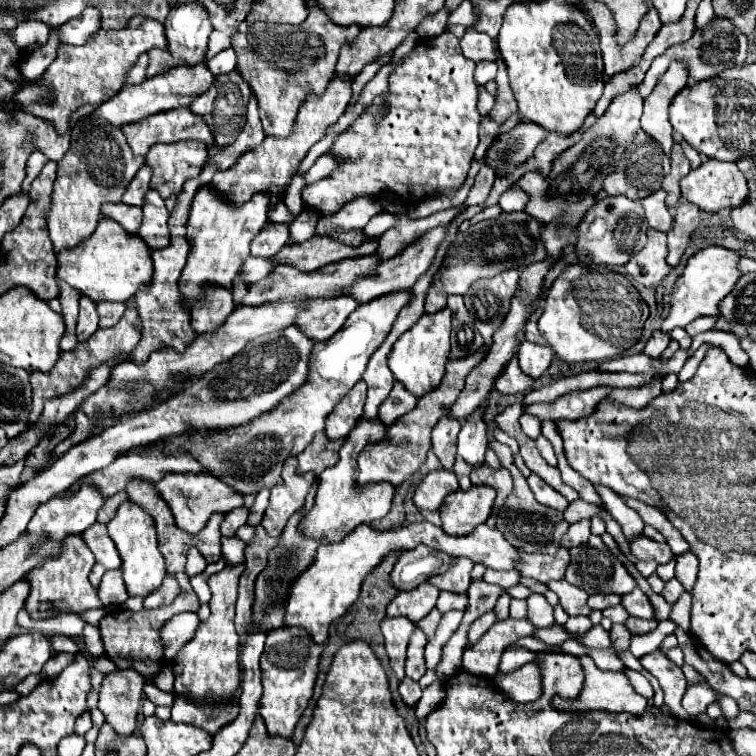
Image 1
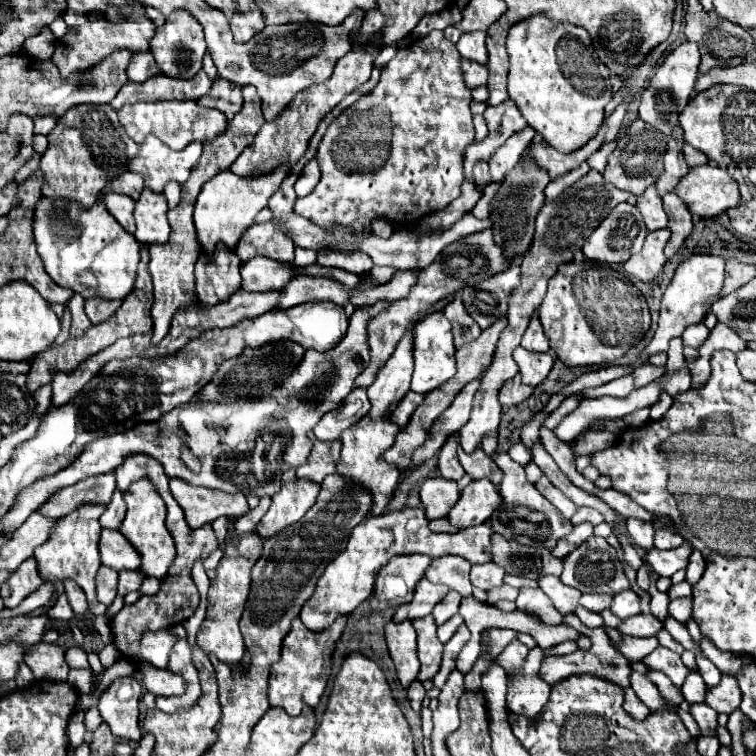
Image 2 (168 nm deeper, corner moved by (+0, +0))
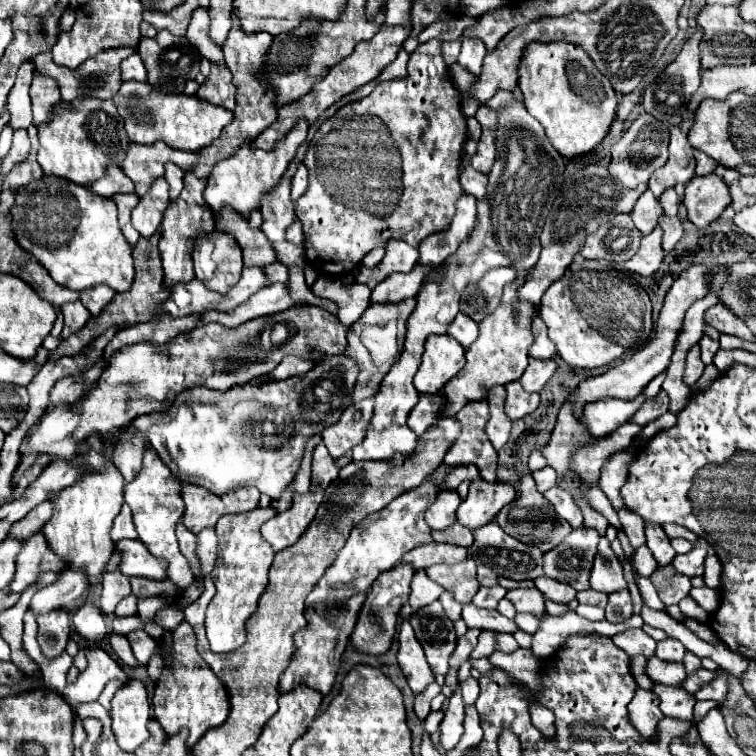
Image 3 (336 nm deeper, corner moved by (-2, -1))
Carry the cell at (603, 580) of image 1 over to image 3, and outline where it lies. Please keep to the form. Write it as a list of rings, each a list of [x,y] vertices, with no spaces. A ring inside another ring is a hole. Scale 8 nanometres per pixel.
[[[599,540],[597,554],[591,566],[591,576],[589,584],[593,590],[613,594],[619,590],[627,590],[627,582],[623,578],[623,568],[621,562],[617,560],[615,552],[609,546],[609,540]]]

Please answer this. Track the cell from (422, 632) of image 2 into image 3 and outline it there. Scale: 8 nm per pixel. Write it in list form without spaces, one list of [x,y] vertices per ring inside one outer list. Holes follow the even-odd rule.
[[[433,602],[423,610],[419,610],[417,614],[413,614],[409,622],[415,630],[415,636],[423,644],[433,674],[445,676],[449,668],[447,660],[455,650],[457,636],[453,630],[453,622],[443,612],[443,606],[439,602]]]

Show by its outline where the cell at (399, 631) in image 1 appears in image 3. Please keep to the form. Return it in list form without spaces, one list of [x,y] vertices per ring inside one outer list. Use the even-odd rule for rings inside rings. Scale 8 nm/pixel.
[[[405,620],[399,630],[399,652],[397,652],[397,662],[415,694],[423,692],[429,682],[433,682],[433,672],[425,660],[423,648],[415,638],[415,632]]]

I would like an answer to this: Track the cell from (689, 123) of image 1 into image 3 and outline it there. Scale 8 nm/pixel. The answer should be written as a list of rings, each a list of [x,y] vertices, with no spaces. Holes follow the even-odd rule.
[[[731,94],[725,100],[703,100],[693,118],[695,124],[687,140],[695,150],[705,152],[727,168],[747,162],[747,158],[735,150],[735,142],[731,142]]]

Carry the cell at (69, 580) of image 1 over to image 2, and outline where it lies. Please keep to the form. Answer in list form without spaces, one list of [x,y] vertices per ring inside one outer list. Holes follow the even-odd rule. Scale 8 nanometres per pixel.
[[[83,505],[81,509],[57,519],[57,525],[53,527],[53,533],[49,535],[49,541],[35,549],[35,557],[39,563],[41,577],[47,581],[65,581],[65,579],[77,581],[77,585],[87,595],[91,615],[105,615],[107,613],[107,607],[97,599],[97,593],[95,593],[95,575],[101,567],[101,559],[99,559],[101,525],[99,525],[99,517],[103,511],[105,511],[105,505]]]

